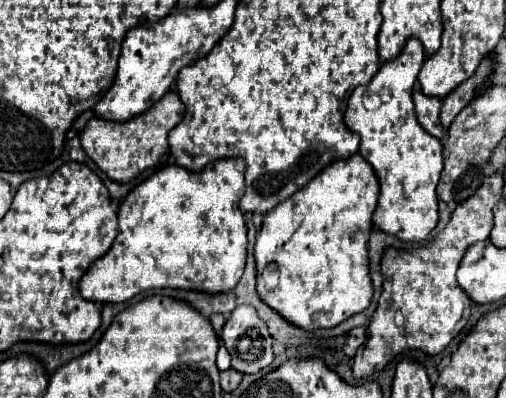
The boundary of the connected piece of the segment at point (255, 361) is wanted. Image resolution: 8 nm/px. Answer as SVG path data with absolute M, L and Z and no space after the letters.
M253 306L233 310L221 340L231 354L231 368L241 374L257 374L273 362L273 338Z

